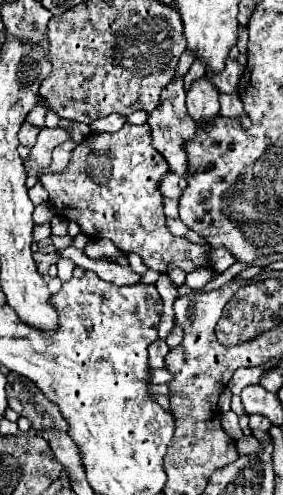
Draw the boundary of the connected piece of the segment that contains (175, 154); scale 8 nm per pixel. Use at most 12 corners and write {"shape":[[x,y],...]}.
{"shape":[[183,78],[161,92],[147,118],[153,146],[173,174],[189,178],[185,144],[197,126]]}

